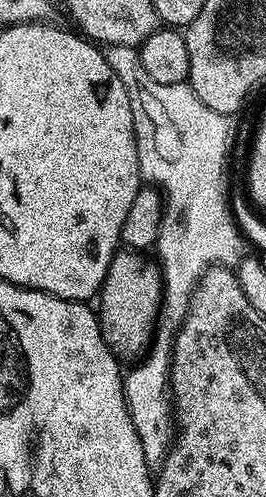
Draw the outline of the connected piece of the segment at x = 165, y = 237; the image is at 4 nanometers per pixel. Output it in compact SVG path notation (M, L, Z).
M104 45L103 51L107 58L107 66L123 82L127 90L127 98L131 102L133 115L133 133L137 139L137 157L141 167L141 178L146 185L158 189L165 201L165 213L159 230L159 238L155 245L155 256L161 265L161 282L163 295L161 298L161 314L157 318L157 326L152 344L144 357L136 361L133 369L124 373L125 401L131 414L131 422L135 422L135 430L139 434L139 442L143 442L145 462L150 466L160 465L165 459L175 439L175 416L171 411L171 389L169 386L169 365L173 362L173 341L181 329L181 323L189 312L189 303L197 283L209 268L218 266L236 266L241 263L247 252L247 241L237 227L230 208L230 193L225 193L225 167L229 164L229 147L233 144L233 128L230 117L221 112L211 110L211 106L203 106L193 93L188 83L166 86L164 82L155 82L155 78L143 70L141 53L131 46Z

